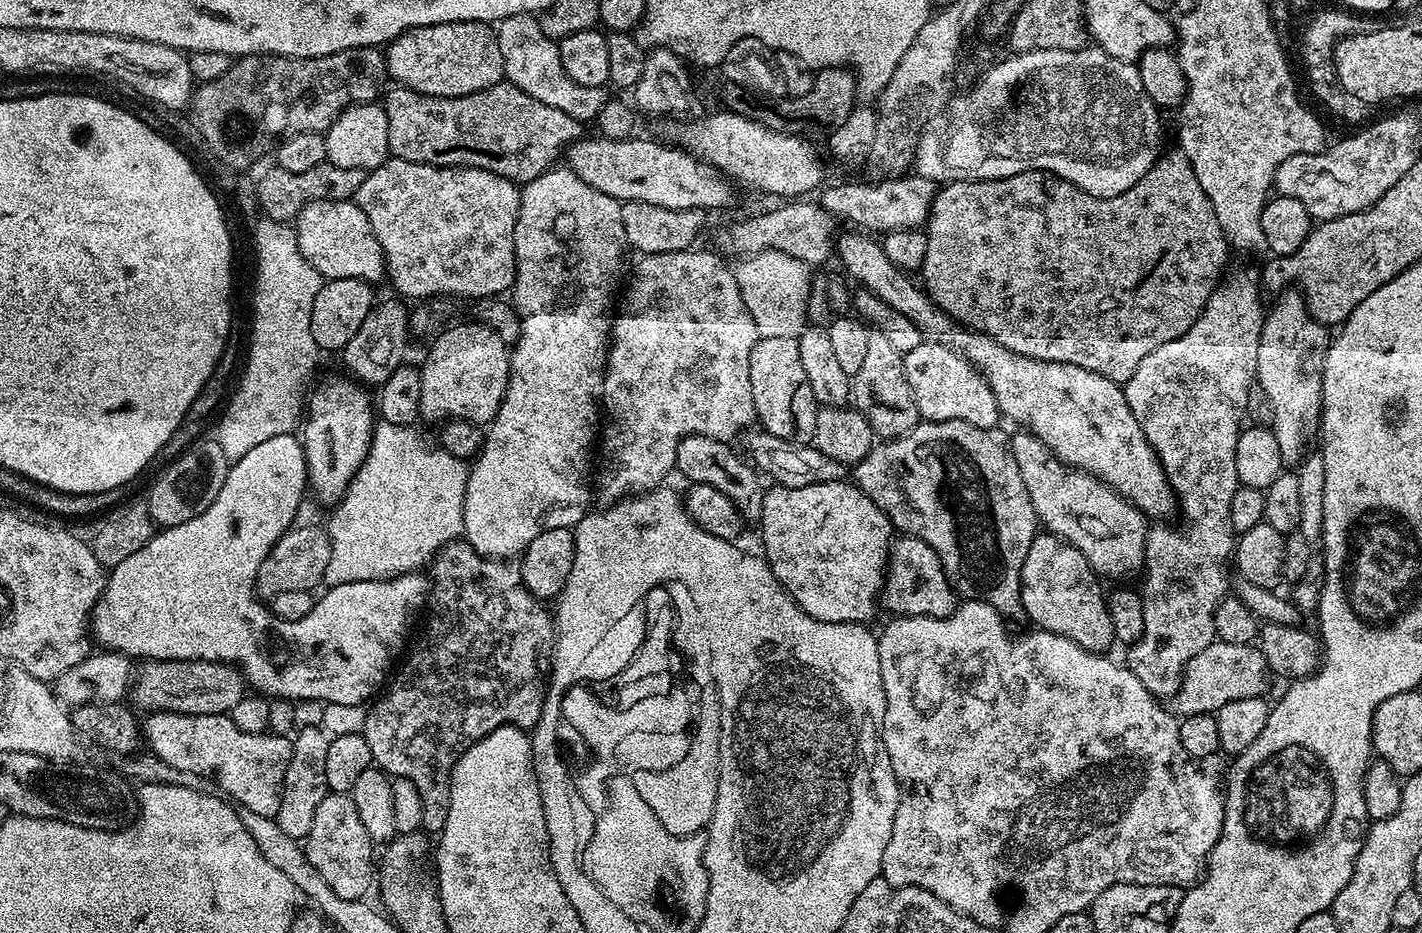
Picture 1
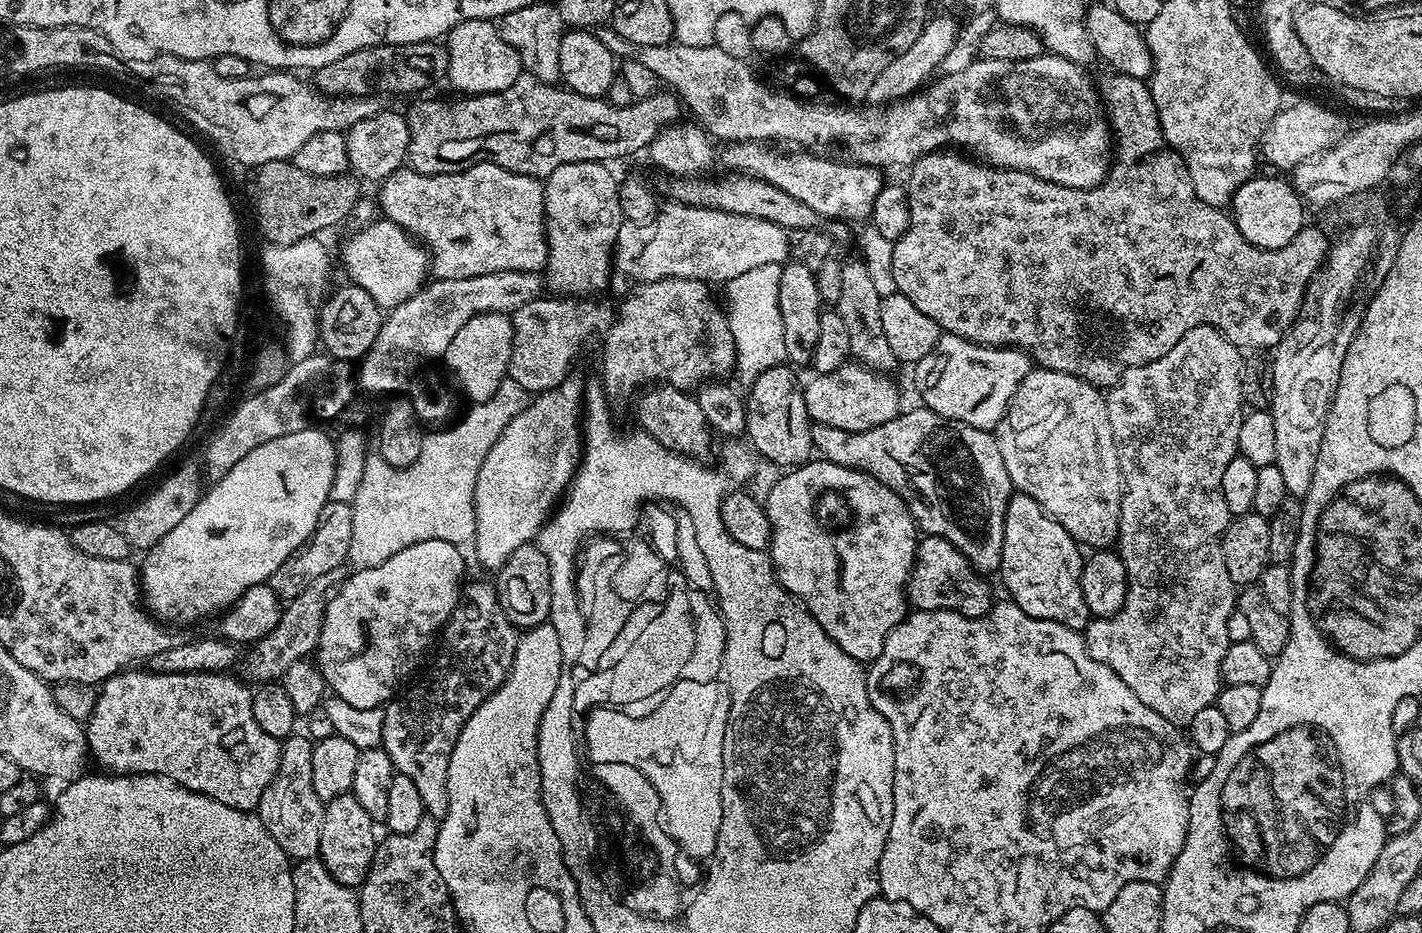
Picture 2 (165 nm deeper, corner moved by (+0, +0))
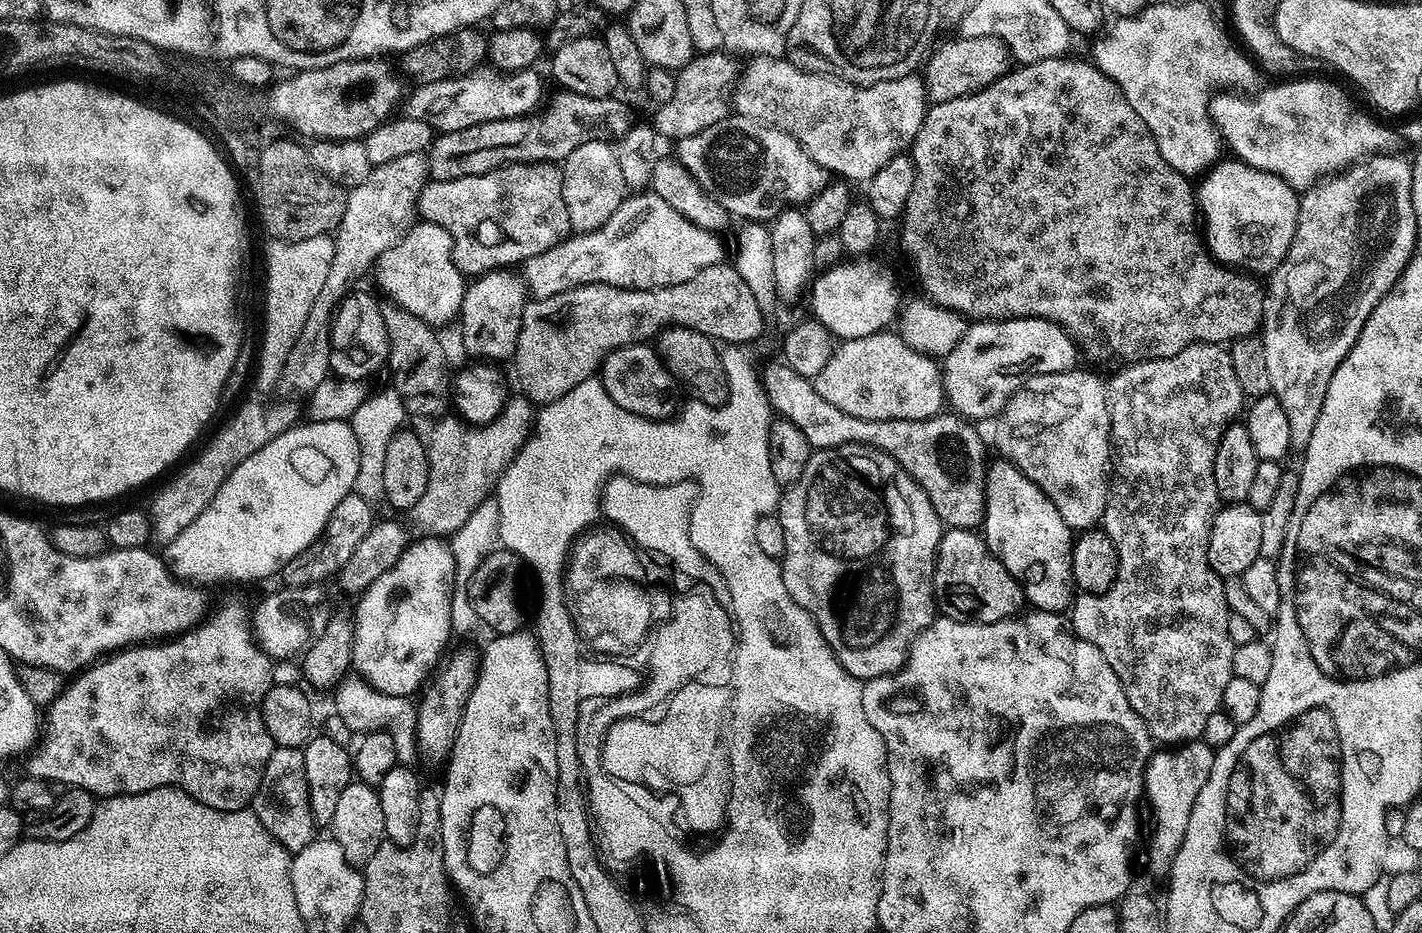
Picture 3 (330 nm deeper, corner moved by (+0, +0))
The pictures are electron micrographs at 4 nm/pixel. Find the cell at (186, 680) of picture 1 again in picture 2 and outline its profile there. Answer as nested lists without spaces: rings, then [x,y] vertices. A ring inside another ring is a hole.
[[[343,567],[329,570],[314,582],[306,586],[302,594],[298,594],[280,613],[280,625],[270,634],[261,637],[259,641],[247,649],[248,657],[244,660],[243,679],[248,682],[276,682],[283,677],[294,662],[311,657],[315,653],[322,634],[324,611],[328,609],[330,597],[339,589],[346,579]]]

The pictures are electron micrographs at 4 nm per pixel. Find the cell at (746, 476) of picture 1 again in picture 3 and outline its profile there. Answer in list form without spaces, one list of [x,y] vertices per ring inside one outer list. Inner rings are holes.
[[[651,343],[627,344],[616,348],[600,365],[598,378],[606,394],[610,394],[610,398],[614,398],[614,402],[618,402],[622,410],[630,410],[630,414],[645,416],[647,420],[663,420],[673,415],[674,379],[665,368],[657,349]]]

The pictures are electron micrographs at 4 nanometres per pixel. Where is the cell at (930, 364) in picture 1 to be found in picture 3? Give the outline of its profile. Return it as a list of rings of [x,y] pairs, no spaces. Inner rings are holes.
[[[1017,318],[1014,320],[981,320],[973,323],[969,327],[968,332],[962,338],[962,342],[950,350],[948,356],[943,357],[942,360],[942,371],[944,373],[944,392],[946,400],[949,405],[952,404],[957,408],[955,411],[959,413],[961,417],[967,418],[969,421],[977,422],[976,420],[984,420],[987,416],[991,418],[999,417],[1001,410],[1006,406],[1006,402],[1011,396],[1018,391],[1018,389],[1024,386],[1024,383],[1028,381],[1032,376],[1041,376],[1042,374],[1058,374],[1059,372],[1071,372],[1077,367],[1076,364],[1076,352],[1078,353],[1078,344],[1059,324],[1050,322],[1049,320],[1034,320],[1031,318]]]

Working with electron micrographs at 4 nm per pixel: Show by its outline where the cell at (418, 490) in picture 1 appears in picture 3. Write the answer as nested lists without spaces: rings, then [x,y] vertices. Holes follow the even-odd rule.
[[[523,394],[513,395],[499,413],[489,424],[481,426],[469,426],[455,415],[448,414],[435,421],[436,429],[432,437],[427,437],[428,449],[428,481],[426,482],[426,494],[416,504],[415,515],[420,515],[420,524],[425,528],[425,533],[436,538],[448,538],[462,526],[475,508],[484,499],[493,495],[496,482],[503,474],[508,464],[515,459],[520,448],[527,442],[532,434],[534,423],[534,405]]]

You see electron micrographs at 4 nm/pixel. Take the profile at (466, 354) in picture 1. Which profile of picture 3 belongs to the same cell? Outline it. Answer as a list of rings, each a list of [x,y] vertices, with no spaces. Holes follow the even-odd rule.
[[[498,268],[494,272],[483,272],[481,276],[475,277],[465,287],[458,325],[460,324],[460,340],[472,358],[480,362],[500,362],[496,360],[511,361],[515,357],[518,334],[522,330],[522,314],[529,299],[530,293],[523,275],[519,271],[508,268]]]

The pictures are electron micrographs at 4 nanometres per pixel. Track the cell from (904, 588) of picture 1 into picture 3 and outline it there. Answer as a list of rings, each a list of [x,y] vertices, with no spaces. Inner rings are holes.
[[[948,528],[936,559],[936,603],[945,616],[962,622],[989,624],[1021,615],[1026,601],[1018,581],[988,548],[983,535],[971,528]]]

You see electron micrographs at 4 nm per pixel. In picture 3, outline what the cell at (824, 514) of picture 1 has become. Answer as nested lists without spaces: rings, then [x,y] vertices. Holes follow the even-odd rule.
[[[843,444],[837,448],[822,448],[813,451],[806,462],[806,470],[802,470],[802,478],[789,487],[781,495],[778,505],[778,515],[782,522],[782,531],[786,533],[786,550],[782,557],[782,571],[786,590],[798,606],[802,606],[814,618],[820,636],[826,638],[832,653],[838,658],[841,666],[850,675],[863,682],[879,676],[892,676],[904,667],[908,661],[908,649],[926,630],[938,615],[936,603],[936,559],[940,553],[940,540],[946,531],[946,525],[940,515],[934,510],[926,490],[918,484],[904,467],[890,454],[865,444]]]

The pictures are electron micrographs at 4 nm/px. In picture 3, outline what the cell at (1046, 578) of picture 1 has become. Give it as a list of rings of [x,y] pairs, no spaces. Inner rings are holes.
[[[996,458],[987,465],[984,474],[984,523],[982,535],[988,548],[1000,558],[1020,583],[1025,601],[1042,612],[1067,613],[1074,599],[1072,582],[1073,529],[1062,522],[1054,502],[1042,494],[1018,466],[1009,460]]]

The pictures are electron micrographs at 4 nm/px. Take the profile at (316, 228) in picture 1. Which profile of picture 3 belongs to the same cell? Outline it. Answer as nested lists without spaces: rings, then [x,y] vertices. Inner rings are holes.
[[[427,222],[413,224],[412,229],[398,243],[390,246],[390,250],[386,250],[376,259],[374,276],[375,272],[376,280],[385,291],[387,299],[393,300],[398,306],[402,306],[406,310],[410,310],[410,314],[422,318],[422,322],[426,322],[432,328],[443,329],[443,324],[448,324],[451,320],[453,323],[459,317],[466,287],[466,277],[463,272],[458,270],[458,266],[454,262],[452,239],[450,234],[446,234],[446,230],[442,230],[442,226]]]

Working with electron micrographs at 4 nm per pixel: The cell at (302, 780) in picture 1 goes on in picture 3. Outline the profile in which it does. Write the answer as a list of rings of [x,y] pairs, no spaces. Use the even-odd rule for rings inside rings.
[[[273,747],[270,762],[262,770],[262,782],[254,794],[250,810],[266,826],[266,830],[290,854],[302,850],[312,840],[317,839],[318,826],[308,805],[306,786],[306,762],[299,748]]]

